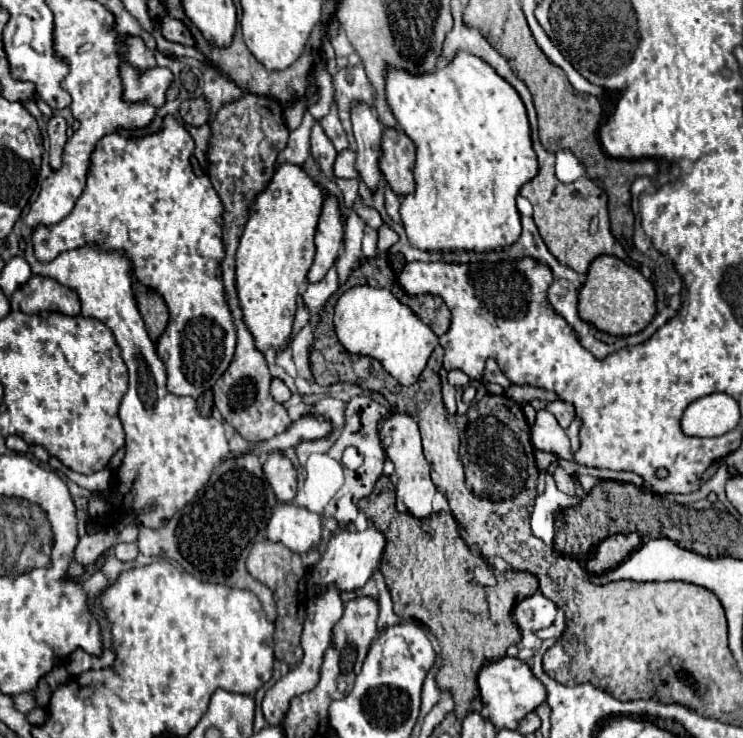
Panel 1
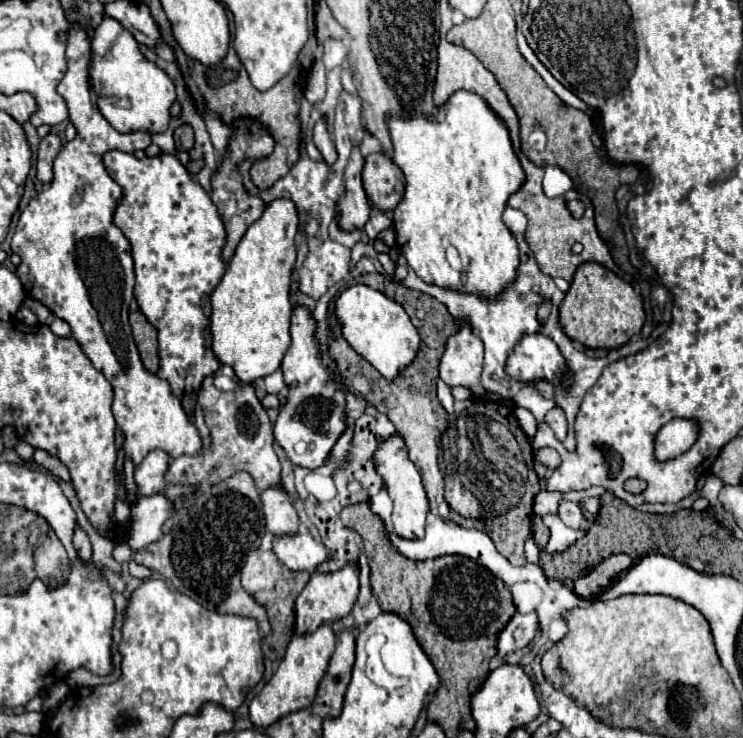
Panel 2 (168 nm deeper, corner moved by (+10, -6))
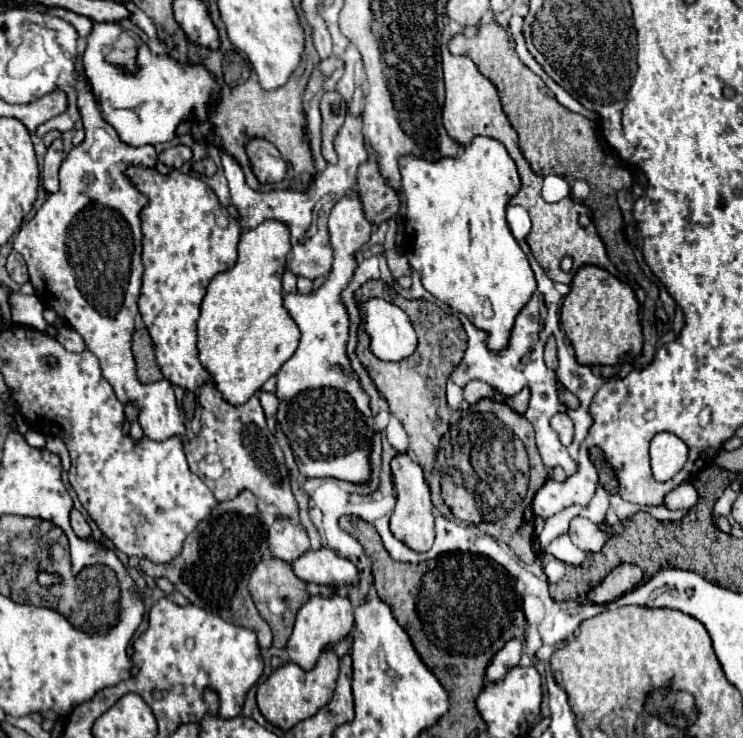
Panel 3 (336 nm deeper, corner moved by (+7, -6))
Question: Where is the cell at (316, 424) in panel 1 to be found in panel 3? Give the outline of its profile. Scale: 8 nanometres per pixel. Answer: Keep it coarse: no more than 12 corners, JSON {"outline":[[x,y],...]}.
{"outline":[[357,192],[329,214],[335,252],[277,374],[301,476],[367,482],[373,416],[345,354],[341,290],[369,240]]}

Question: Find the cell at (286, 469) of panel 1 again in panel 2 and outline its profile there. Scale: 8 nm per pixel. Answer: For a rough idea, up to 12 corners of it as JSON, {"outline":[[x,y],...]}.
{"outline":[[284,490],[262,492],[266,530],[298,532],[300,518]]}

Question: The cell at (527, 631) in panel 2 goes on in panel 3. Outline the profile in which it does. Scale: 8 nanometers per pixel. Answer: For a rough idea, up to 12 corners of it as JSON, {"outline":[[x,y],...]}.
{"outline":[[511,640],[487,668],[489,682],[501,680],[519,664],[523,640]]}

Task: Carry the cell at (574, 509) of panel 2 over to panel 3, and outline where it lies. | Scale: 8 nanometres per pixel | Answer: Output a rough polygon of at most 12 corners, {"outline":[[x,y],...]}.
{"outline":[[571,520],[569,536],[585,552],[599,552],[607,540],[597,524]]}

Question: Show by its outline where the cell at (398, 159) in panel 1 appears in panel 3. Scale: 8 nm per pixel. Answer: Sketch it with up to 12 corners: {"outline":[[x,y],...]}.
{"outline":[[373,158],[359,166],[357,190],[369,222],[399,214],[401,198]]}

